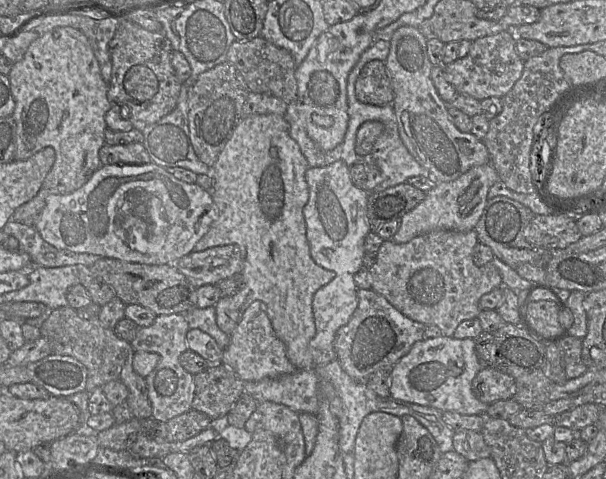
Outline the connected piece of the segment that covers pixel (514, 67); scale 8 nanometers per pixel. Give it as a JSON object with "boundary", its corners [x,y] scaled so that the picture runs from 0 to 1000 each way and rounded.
{"boundary":[[[840,63],[779,86],[769,117],[733,136],[733,159],[756,194],[794,211],[809,203],[830,205],[863,152],[865,127],[851,106],[851,86]]]}

